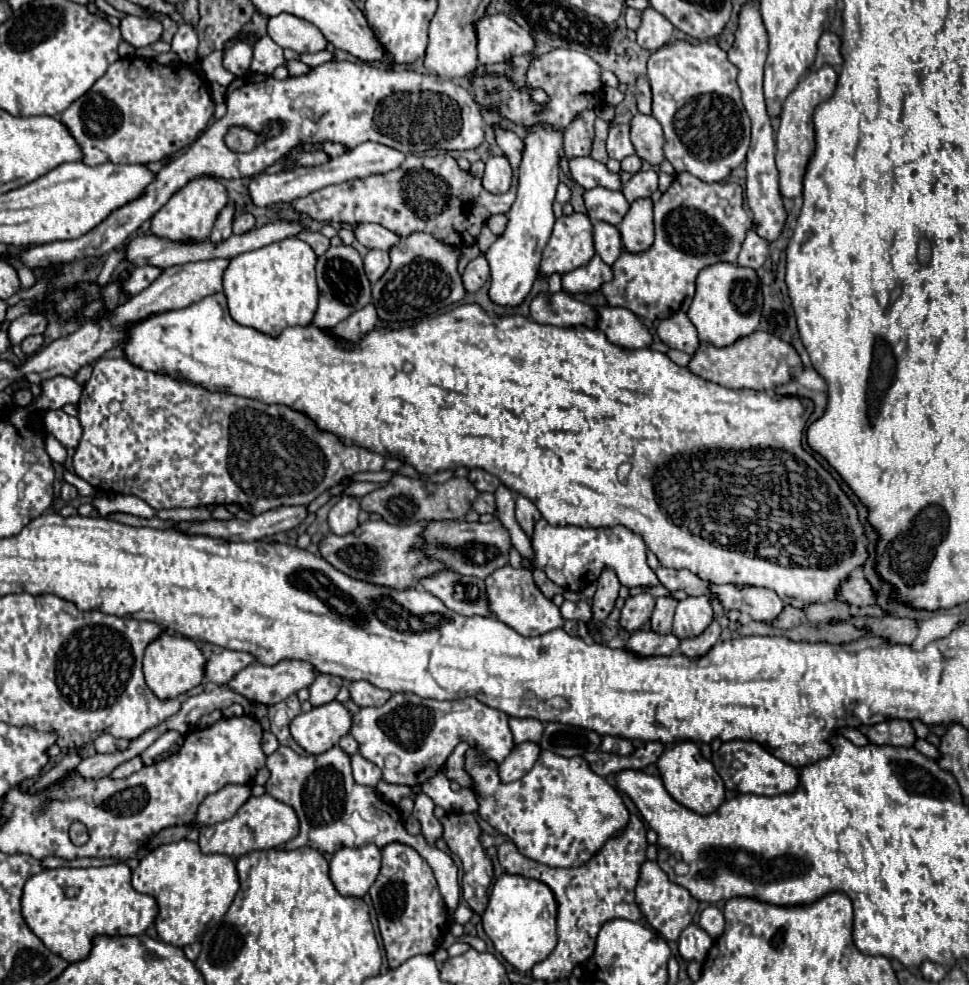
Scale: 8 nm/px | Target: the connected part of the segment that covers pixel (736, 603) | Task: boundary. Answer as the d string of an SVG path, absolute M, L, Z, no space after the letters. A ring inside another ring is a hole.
M711 585L725 609L739 609L755 621L775 621L783 611L783 601L771 589L735 589L735 585Z

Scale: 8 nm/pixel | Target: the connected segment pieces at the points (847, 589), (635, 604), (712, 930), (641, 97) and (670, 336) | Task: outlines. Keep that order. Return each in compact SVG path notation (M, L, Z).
M855 573L851 575L851 581L843 585L843 593L839 593L839 599L849 601L855 607L867 607L877 603L877 593L863 573Z
M639 593L635 597L629 597L625 601L623 611L621 611L621 621L619 623L629 633L639 631L639 629L643 629L649 623L653 609L655 609L655 597L653 595Z
M707 907L701 911L701 919L699 919L699 927L705 929L713 939L719 937L719 933L723 933L723 913L717 907Z
M639 77L637 81L637 107L641 113L651 115L651 87L649 87L649 79Z
M677 311L671 317L663 319L657 327L657 333L661 341L667 343L671 349L679 349L689 355L693 355L701 345L697 337L697 329L685 311Z

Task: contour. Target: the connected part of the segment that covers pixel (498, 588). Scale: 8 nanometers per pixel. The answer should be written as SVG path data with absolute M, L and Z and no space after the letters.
M505 565L503 569L491 573L491 577L487 577L485 581L487 581L487 595L491 601L489 603L491 611L497 615L499 621L513 627L517 633L525 637L535 637L553 629L561 629L565 625L559 607L539 591L529 569L513 569L511 565Z

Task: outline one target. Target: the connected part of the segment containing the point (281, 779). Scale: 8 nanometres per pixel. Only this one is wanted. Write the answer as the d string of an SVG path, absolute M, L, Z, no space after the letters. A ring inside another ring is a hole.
M339 745L331 747L329 751L325 751L325 753L321 753L321 755L297 755L291 747L279 747L271 757L267 757L267 769L271 771L271 777L269 777L269 781L265 783L267 793L269 793L271 797L275 797L277 801L283 801L283 803L291 805L291 807L295 809L297 817L299 817L299 823L301 823L299 835L297 835L295 839L291 839L289 843L285 843L283 847L279 847L279 849L283 849L283 851L293 851L293 849L297 849L297 847L313 847L313 849L317 849L319 853L331 853L331 855L333 855L335 851L339 851L339 849L343 849L343 847L353 847L351 827L345 825L343 819L345 819L345 815L349 815L349 813L353 813L353 811L359 811L359 815L361 815L365 821L373 821L373 823L379 825L379 835L373 839L373 843L375 843L379 849L383 849L383 847L389 845L389 843L395 843L395 841L413 847L413 849L429 863L429 867L433 869L435 879L437 879L437 883L439 883L439 891L441 891L441 895L443 895L447 907L449 907L449 909L457 909L459 897L461 897L461 885L459 885L459 869L457 869L457 865L453 863L453 859L451 859L447 853L439 851L437 847L429 845L421 835L417 835L417 837L415 837L415 835L409 835L407 829L403 827L403 819L401 819L401 815L399 815L399 809L397 809L395 805L391 805L391 803L383 801L383 799L379 797L379 793L377 793L375 787L357 785L357 783L353 781L353 775L351 775L349 755L345 755Z

